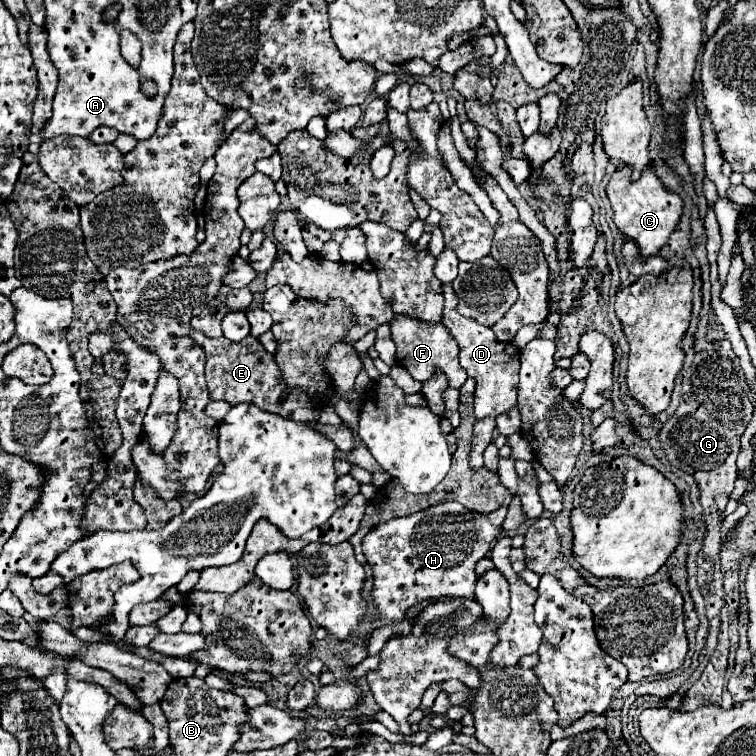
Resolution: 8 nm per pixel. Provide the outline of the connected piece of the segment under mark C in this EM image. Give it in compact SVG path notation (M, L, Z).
M627 166L617 170L607 184L607 198L613 208L615 226L625 238L635 240L643 258L653 256L669 240L683 214L683 200L677 194L667 192L651 168L645 168L637 182L631 182L631 170Z

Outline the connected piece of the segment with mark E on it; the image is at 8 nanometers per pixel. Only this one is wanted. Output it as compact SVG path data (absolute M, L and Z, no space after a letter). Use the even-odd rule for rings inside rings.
M191 330L191 336L195 344L203 348L207 358L205 380L211 400L227 400L231 406L237 406L241 402L255 404L265 412L273 412L279 414L281 418L297 422L319 420L319 410L313 404L309 404L305 392L301 392L299 388L289 388L281 380L281 370L277 368L275 358L263 348L263 344L257 338L247 336L241 342L229 342L227 338L209 338L197 330Z

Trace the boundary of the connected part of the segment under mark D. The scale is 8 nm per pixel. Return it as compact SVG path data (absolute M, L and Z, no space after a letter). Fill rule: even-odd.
M451 284L443 286L445 308L441 324L449 330L453 340L459 346L459 362L467 370L471 378L477 382L475 390L475 416L481 418L497 418L499 414L509 412L517 406L517 384L519 384L519 350L513 342L499 342L491 328L477 324L457 312L457 298Z

